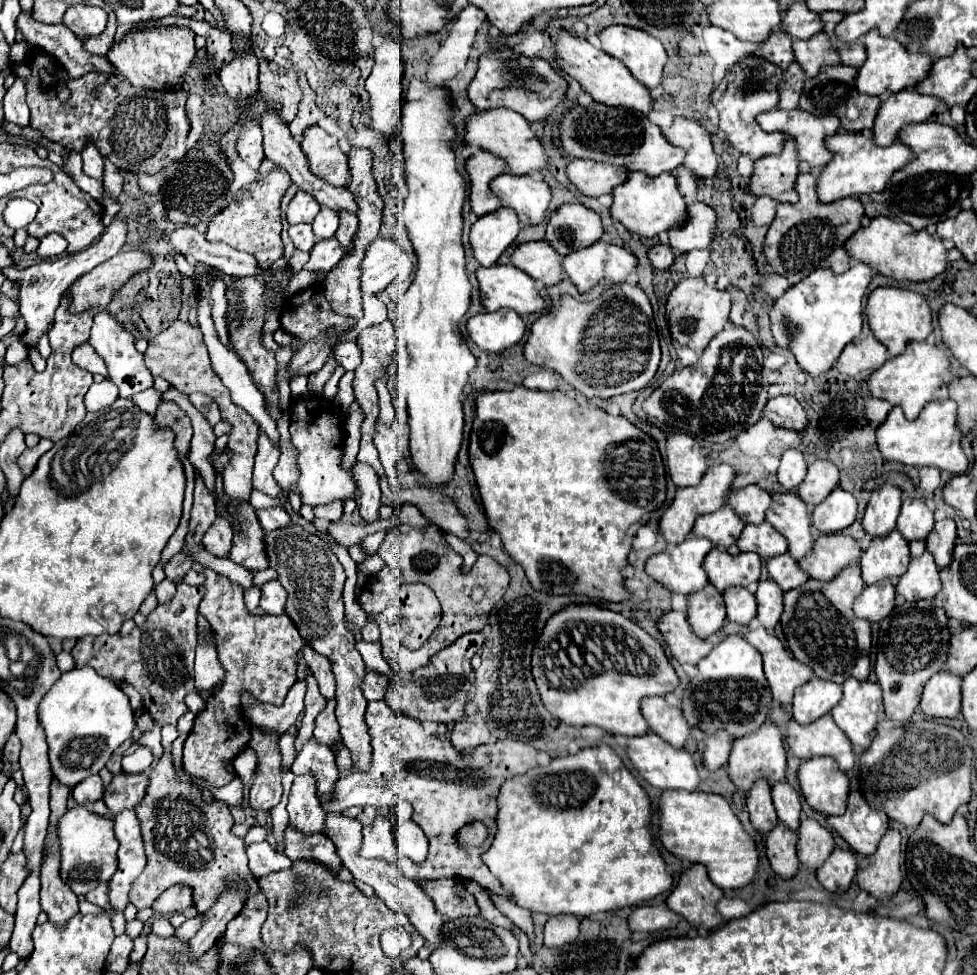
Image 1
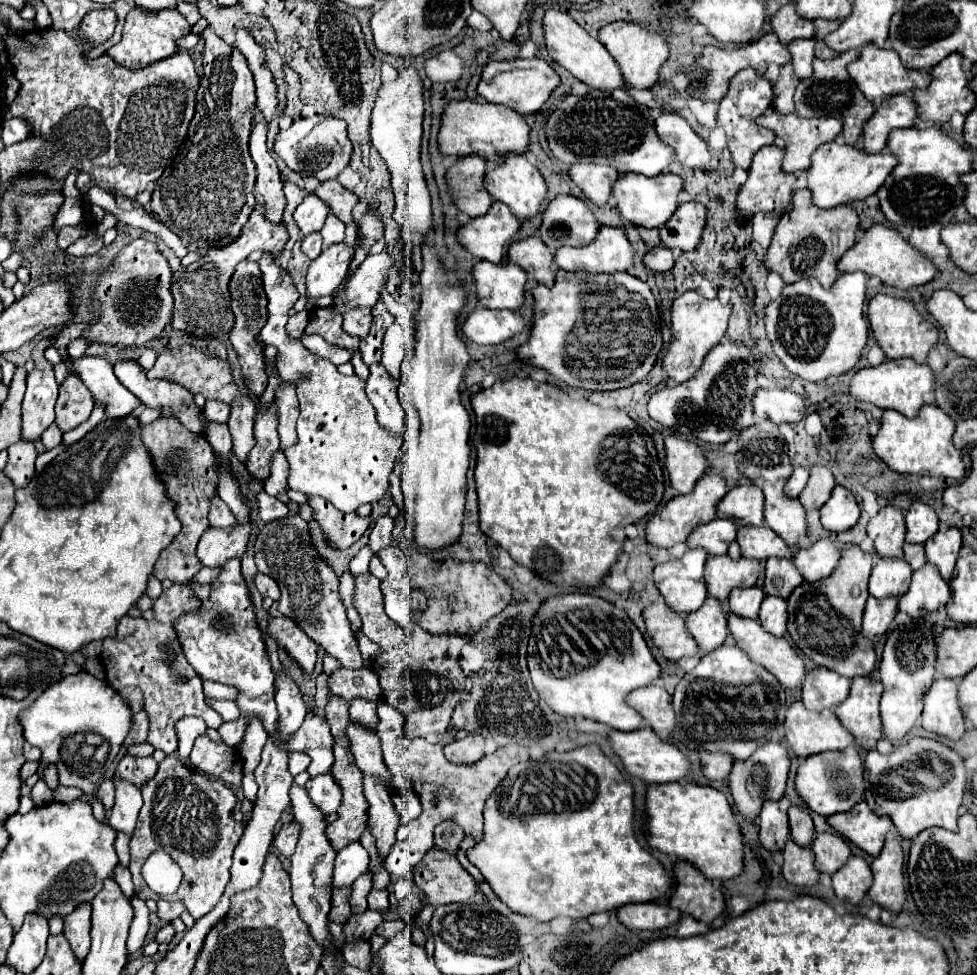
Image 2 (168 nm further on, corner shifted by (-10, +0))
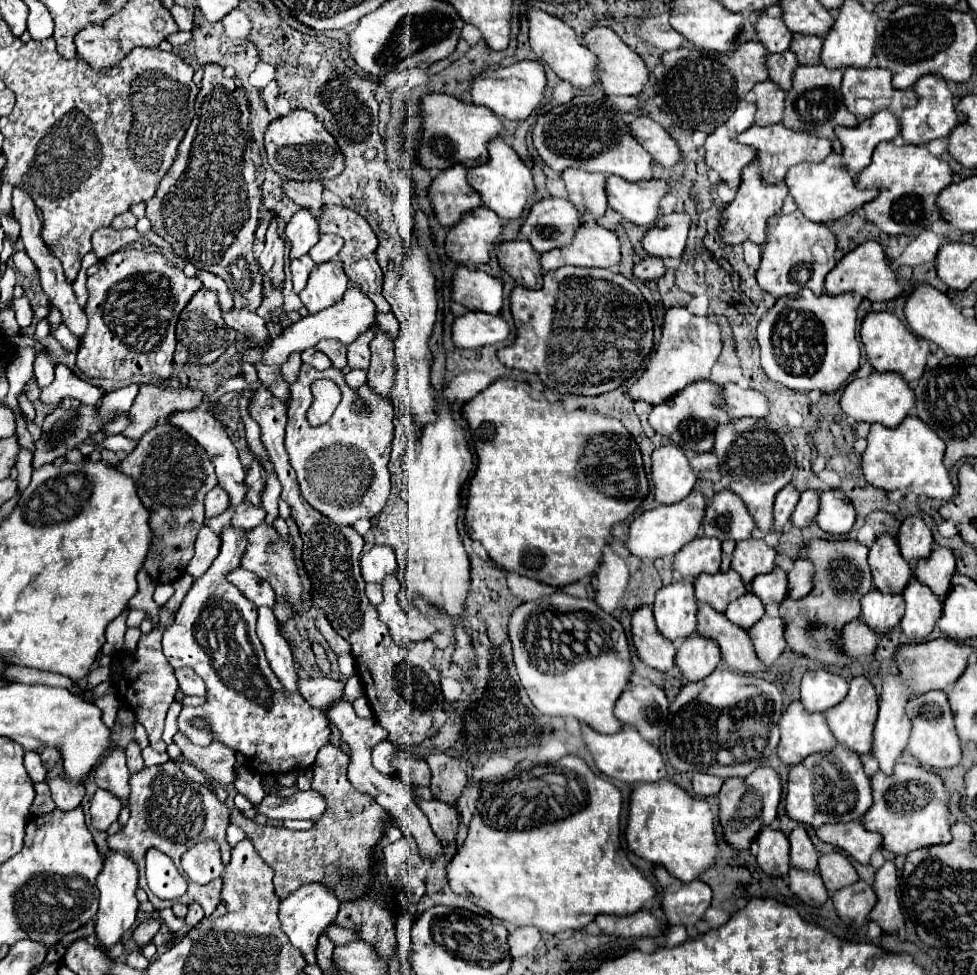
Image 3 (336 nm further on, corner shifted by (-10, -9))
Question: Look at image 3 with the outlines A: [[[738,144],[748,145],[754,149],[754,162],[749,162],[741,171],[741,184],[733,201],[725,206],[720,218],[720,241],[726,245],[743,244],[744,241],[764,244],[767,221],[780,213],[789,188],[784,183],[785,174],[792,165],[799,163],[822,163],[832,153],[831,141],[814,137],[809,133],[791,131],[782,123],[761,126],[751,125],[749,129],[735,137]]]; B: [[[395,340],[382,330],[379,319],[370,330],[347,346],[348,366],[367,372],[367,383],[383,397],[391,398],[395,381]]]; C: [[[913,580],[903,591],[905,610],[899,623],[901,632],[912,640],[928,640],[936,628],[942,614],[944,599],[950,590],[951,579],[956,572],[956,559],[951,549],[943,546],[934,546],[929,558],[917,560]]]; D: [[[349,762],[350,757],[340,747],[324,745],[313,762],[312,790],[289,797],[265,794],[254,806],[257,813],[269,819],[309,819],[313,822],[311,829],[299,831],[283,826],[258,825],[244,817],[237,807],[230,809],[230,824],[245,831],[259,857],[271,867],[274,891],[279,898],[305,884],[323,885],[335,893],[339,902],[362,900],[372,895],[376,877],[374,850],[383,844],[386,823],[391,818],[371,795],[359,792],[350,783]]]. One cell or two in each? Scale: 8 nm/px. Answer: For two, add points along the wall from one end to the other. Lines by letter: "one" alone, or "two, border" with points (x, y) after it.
A: two, border (755, 161), (758, 166), (759, 175), (764, 181), (768, 184), (783, 182)
B: two, border (370, 329), (371, 337), (368, 343), (369, 366), (367, 372)
C: two, border (913, 579), (924, 584), (942, 602)
D: two, border (312, 790), (316, 791), (325, 803), (323, 812), (312, 821)

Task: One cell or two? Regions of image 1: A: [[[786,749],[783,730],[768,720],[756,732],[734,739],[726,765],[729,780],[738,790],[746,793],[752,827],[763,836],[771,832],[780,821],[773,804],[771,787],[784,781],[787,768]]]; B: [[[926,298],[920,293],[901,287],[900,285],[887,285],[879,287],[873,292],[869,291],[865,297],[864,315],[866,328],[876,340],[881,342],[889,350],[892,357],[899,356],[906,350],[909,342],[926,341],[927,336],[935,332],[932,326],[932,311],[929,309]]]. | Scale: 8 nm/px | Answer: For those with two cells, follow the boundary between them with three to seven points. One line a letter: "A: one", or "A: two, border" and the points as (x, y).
A: two, border (770, 787), (762, 779), (759, 779), (747, 793)
B: one

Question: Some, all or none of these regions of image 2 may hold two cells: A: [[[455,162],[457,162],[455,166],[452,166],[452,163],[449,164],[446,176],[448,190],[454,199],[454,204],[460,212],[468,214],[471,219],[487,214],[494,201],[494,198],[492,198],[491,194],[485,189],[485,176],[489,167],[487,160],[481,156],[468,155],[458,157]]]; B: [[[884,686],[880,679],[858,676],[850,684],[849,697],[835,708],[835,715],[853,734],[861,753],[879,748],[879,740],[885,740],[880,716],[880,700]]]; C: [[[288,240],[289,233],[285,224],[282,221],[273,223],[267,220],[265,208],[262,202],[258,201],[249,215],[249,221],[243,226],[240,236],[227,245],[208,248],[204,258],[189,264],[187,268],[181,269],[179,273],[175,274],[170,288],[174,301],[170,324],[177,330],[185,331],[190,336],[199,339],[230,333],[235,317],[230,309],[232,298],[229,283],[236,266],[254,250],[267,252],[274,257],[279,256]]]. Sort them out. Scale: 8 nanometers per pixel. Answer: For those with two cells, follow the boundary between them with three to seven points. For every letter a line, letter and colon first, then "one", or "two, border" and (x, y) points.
A: one
B: one
C: one

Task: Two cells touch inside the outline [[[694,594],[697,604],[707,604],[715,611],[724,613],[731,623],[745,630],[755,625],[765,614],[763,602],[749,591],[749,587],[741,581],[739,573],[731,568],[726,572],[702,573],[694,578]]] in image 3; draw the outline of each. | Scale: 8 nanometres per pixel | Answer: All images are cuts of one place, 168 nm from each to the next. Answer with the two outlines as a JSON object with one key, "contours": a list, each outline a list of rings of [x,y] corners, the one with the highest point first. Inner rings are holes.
{"contours":[[[[729,569],[726,572],[702,573],[694,578],[694,594],[697,604],[707,604],[715,611],[724,613],[727,606],[747,593],[749,587],[743,584],[739,573]]],[[[748,591],[739,599],[732,601],[724,614],[731,623],[747,630],[764,617],[765,611],[763,602],[760,601],[759,597]]]]}

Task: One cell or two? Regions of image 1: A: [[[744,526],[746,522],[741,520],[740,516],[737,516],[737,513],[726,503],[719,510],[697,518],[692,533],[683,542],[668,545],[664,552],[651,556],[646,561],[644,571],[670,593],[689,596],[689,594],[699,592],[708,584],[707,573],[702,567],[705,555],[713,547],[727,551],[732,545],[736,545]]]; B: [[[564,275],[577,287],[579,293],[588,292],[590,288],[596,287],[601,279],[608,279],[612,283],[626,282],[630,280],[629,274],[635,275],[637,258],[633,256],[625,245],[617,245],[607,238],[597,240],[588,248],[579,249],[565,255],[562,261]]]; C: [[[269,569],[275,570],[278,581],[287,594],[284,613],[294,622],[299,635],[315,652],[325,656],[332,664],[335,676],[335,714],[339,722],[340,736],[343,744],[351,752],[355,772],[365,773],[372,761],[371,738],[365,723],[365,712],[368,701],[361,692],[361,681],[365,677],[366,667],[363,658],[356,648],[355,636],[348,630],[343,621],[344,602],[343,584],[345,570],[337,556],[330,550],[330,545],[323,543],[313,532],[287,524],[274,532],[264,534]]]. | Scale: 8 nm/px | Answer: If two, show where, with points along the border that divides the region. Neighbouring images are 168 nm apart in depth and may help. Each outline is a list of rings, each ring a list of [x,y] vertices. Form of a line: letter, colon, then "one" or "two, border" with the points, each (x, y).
A: two, border (691, 534), (706, 537), (713, 546)
B: one
C: one

